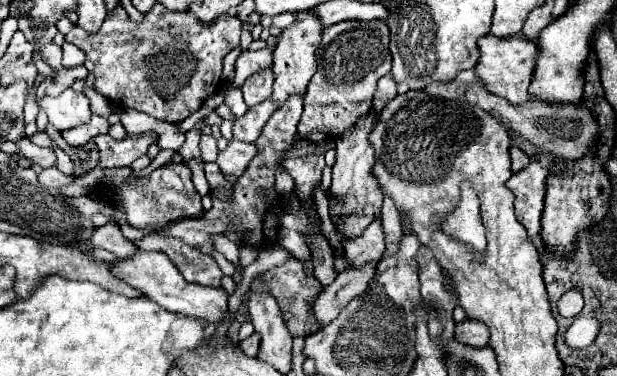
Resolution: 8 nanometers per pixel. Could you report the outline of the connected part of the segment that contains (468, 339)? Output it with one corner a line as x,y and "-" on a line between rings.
463,320
455,328
455,338
461,344
483,348
489,342
489,330
485,328
485,324
479,324
475,320

